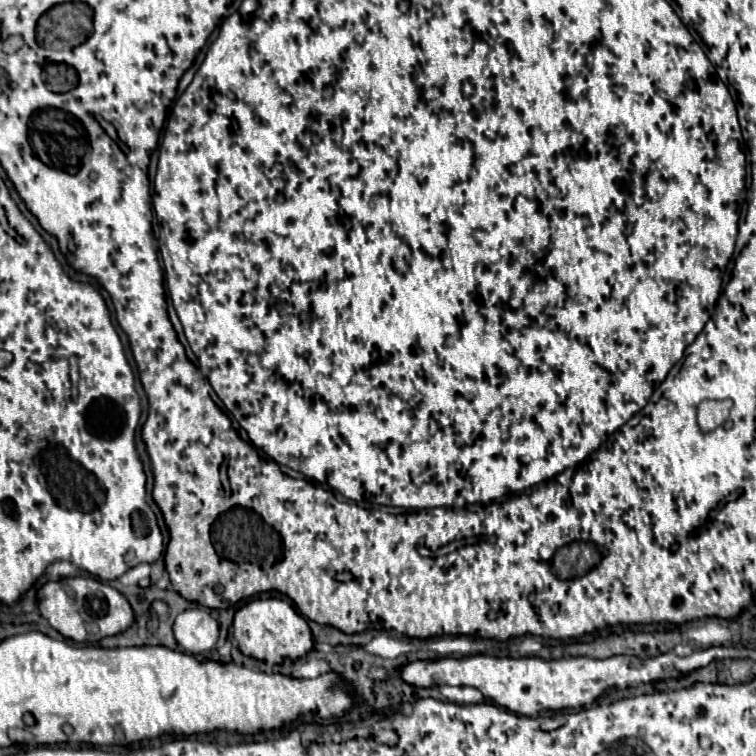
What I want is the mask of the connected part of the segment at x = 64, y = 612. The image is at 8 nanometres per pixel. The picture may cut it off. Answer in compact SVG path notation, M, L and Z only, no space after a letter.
M64 577L60 581L46 581L36 593L40 615L64 637L72 641L100 641L102 637L122 633L132 623L132 607L126 597L94 577Z

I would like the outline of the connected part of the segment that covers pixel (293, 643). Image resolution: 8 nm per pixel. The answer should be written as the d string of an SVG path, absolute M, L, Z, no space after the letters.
M278 597L254 599L244 607L240 607L234 615L232 633L244 655L250 655L254 659L268 661L268 663L294 661L306 655L314 645L306 619L298 615L298 611L286 599L278 599Z

